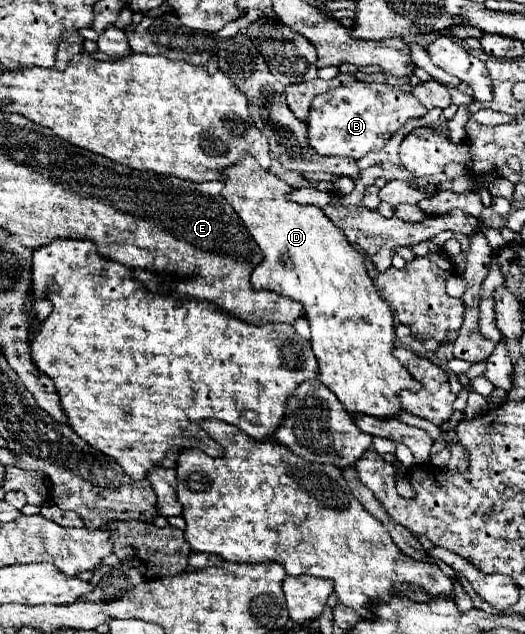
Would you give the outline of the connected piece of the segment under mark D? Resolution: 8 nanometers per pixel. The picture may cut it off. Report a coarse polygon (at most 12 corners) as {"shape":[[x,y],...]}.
{"shape":[[254,158],[222,196],[264,254],[252,288],[304,306],[346,412],[420,384],[390,306],[322,208]]}

